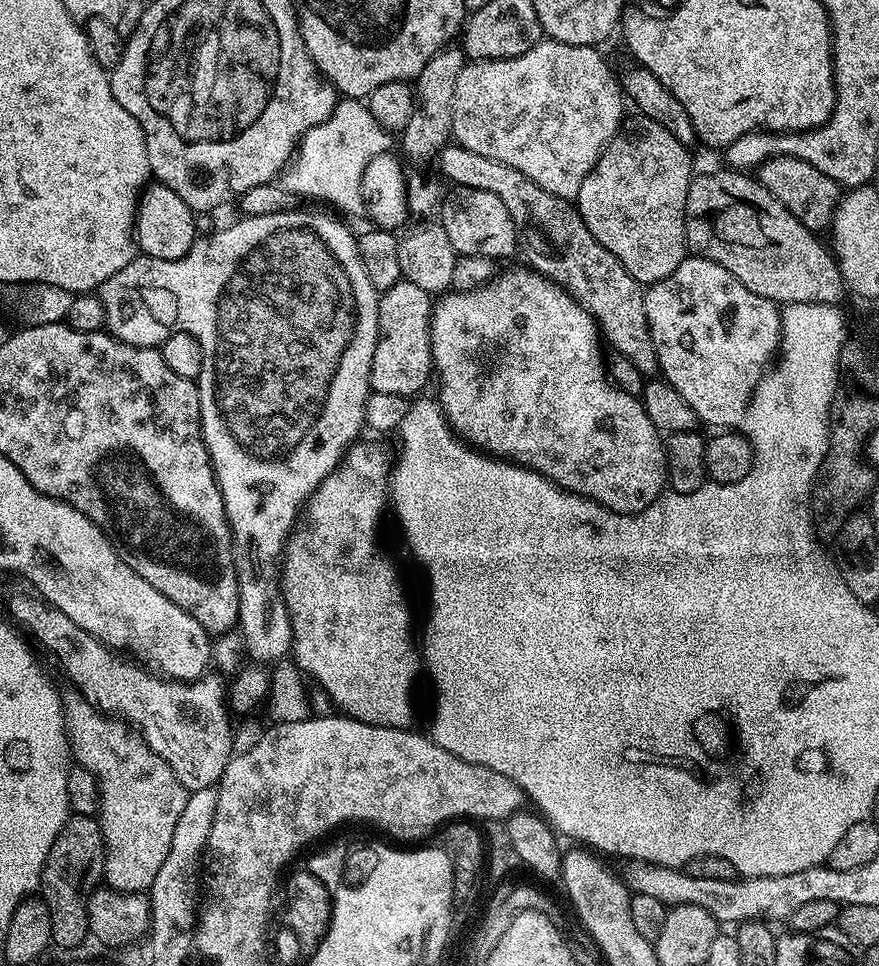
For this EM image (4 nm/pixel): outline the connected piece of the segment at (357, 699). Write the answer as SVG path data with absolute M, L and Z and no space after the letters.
M357 442L344 453L340 465L327 476L318 486L318 490L311 498L302 512L302 519L297 523L282 557L282 583L284 585L284 601L290 614L292 623L291 659L301 673L313 676L320 683L320 688L337 704L345 716L351 716L354 720L361 720L374 726L383 728L413 727L412 719L416 712L412 709L412 687L416 684L416 675L422 672L422 656L412 645L412 614L406 596L404 582L400 579L400 572L395 562L382 550L378 544L378 530L382 520L382 514L387 511L390 502L390 481L392 460L376 444L364 444Z

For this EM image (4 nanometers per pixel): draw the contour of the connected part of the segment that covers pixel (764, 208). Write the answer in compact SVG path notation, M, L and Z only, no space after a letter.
M728 170L725 173L725 176L698 177L699 175L697 175L688 181L686 210L684 211L684 238L690 245L691 251L706 257L707 260L718 262L718 266L722 266L727 272L734 274L734 278L738 278L738 282L742 282L742 286L746 286L746 290L750 290L767 300L772 300L777 306L786 304L836 304L839 301L839 296L846 292L846 285L840 273L840 268L836 264L836 257L826 247L825 241L823 244L819 240L821 238L819 235L807 229L800 219L788 212L786 205L780 204L779 201L772 197L756 178L753 178L751 175L750 177L744 176L748 174L740 170Z

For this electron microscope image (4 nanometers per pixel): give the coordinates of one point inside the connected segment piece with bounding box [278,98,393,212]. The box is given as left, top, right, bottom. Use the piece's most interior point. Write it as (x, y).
(329, 162)

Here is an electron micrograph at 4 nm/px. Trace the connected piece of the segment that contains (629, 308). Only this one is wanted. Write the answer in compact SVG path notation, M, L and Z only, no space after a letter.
M455 142L445 144L438 153L440 172L453 185L461 188L490 190L490 194L498 194L510 210L510 218L516 227L519 247L526 259L527 267L533 272L540 272L549 280L555 281L565 288L585 310L596 319L602 340L613 349L613 353L630 358L634 366L646 378L652 378L660 372L658 354L654 350L654 342L650 334L650 326L646 318L646 302L644 301L645 285L631 276L590 234L586 222L580 217L580 209L571 200L563 200L527 180L514 166L506 166L494 158L482 158L482 154L474 154L474 150L466 150L466 146Z

